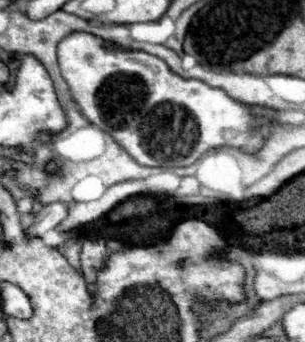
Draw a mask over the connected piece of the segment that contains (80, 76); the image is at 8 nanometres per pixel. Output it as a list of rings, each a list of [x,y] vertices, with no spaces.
[[[85,31],[69,33],[57,45],[57,57],[61,75],[69,85],[69,91],[83,111],[83,115],[109,133],[139,165],[149,167],[185,167],[195,163],[205,151],[215,147],[239,147],[245,151],[255,151],[263,145],[267,131],[253,131],[253,125],[265,125],[263,117],[251,115],[243,103],[231,99],[225,91],[205,85],[197,79],[185,79],[169,69],[165,61],[145,51],[123,49],[117,45],[109,45],[101,37]]]

